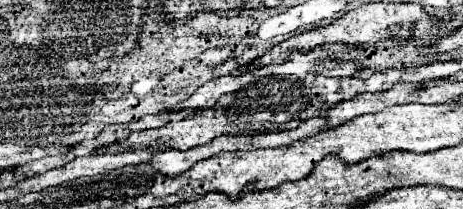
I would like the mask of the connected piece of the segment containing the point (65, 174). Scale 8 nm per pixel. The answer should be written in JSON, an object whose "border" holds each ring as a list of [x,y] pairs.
{"border":[[[146,147],[146,149],[126,149],[126,151],[118,151],[118,153],[100,153],[100,155],[76,157],[72,163],[68,163],[64,167],[56,167],[52,171],[28,177],[28,179],[20,181],[16,187],[22,193],[42,191],[48,185],[58,185],[58,183],[72,181],[78,177],[94,177],[94,175],[102,175],[106,171],[122,169],[122,167],[134,165],[134,163],[140,165],[140,163],[150,161],[152,155],[154,155],[154,149]]]}

